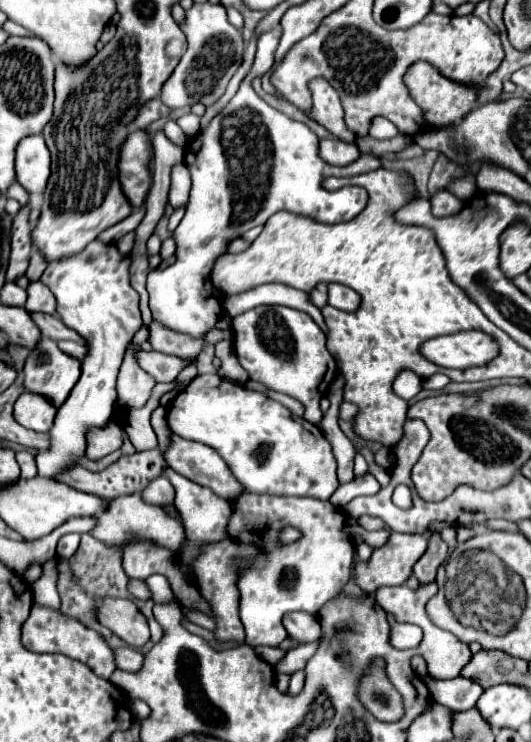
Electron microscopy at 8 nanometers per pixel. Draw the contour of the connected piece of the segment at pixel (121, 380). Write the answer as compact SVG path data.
M124 355L124 363L120 367L118 381L116 381L118 405L124 411L142 407L146 403L146 399L150 397L150 391L152 391L154 383L156 381L152 381L152 377L148 377L148 373L144 373L136 365L136 361L132 361L132 357Z

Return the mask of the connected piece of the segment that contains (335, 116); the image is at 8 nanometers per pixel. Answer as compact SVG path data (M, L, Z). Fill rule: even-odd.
M322 77L315 78L309 84L313 101L310 119L324 125L328 131L338 135L340 139L352 143L354 137L352 137L352 133L348 133L348 129L342 121L344 109L342 109L342 103L340 103L340 95L334 93L332 85L323 79Z

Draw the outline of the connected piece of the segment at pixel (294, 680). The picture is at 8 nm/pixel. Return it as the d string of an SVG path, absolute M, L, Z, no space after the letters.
M304 671L292 673L292 677L290 677L290 687L288 687L288 695L300 693L302 687L304 687Z

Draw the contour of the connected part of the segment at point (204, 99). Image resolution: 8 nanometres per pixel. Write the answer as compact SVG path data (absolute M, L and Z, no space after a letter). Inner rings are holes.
M194 3L192 9L186 11L186 21L182 25L182 31L188 39L188 51L182 55L178 67L162 85L160 99L168 107L194 105L196 101L208 107L224 95L230 77L236 73L238 65L242 63L242 53L244 53L242 35L238 29L234 29L228 23L226 9L222 5L210 5L210 3L200 3L200 5Z

